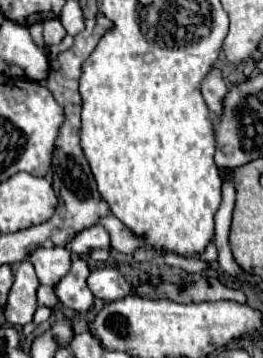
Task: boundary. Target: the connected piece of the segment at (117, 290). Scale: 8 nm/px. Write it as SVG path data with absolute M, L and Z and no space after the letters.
M101 268L91 272L91 276L87 278L87 286L97 298L103 298L107 302L125 298L127 294L133 292L131 286L125 282L123 274L113 268Z

